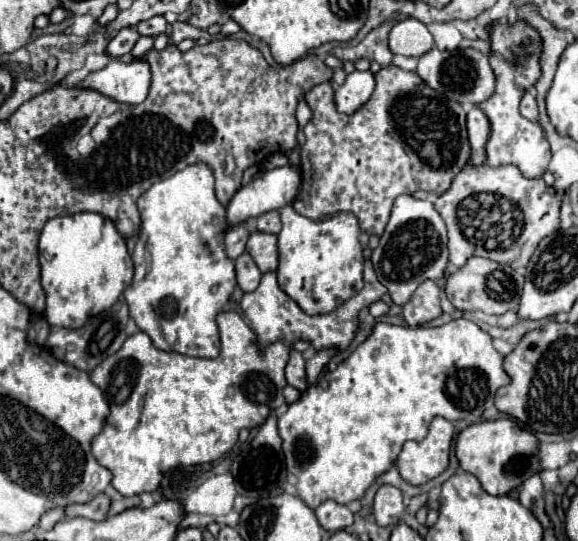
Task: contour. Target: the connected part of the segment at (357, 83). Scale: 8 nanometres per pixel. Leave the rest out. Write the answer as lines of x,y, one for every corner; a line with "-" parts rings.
353,71
347,75
345,83
335,91
335,105
341,113
355,113
363,103
369,101
375,89
375,79
371,71

